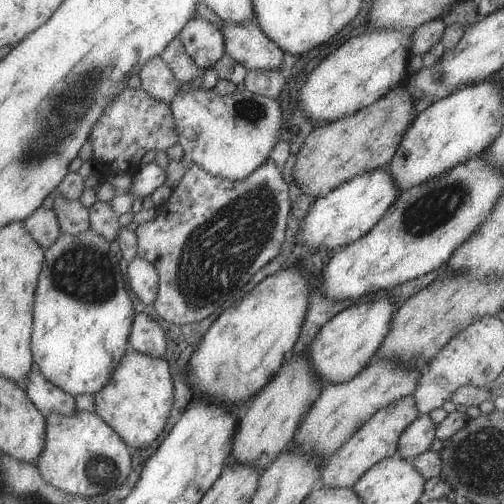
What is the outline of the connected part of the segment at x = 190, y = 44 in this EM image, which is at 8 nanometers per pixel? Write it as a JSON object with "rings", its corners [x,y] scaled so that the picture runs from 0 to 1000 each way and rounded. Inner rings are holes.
{"rings":[[[389,34],[367,44],[351,75],[369,111],[403,137],[423,133],[446,103],[438,60],[427,48]]]}

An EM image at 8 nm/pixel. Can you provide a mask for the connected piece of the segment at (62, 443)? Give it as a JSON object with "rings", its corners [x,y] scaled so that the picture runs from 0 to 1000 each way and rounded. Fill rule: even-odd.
{"rings":[[[155,815],[141,825],[97,821],[87,837],[89,885],[67,923],[93,960],[141,984],[185,988],[226,974],[252,952],[260,935],[260,889],[192,821]]]}

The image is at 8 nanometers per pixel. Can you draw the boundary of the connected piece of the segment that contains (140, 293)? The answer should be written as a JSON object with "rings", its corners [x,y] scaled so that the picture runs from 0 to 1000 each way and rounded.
{"rings":[[[270,506],[252,524],[252,560],[284,603],[306,603],[313,583],[315,548],[312,536],[292,516]]]}

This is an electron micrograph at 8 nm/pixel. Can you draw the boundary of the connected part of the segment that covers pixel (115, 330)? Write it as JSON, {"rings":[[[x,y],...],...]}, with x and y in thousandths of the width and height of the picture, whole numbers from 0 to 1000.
{"rings":[[[173,452],[169,460],[161,464],[117,464],[117,472],[85,500],[85,528],[81,528],[81,540],[77,540],[73,567],[69,571],[69,587],[65,599],[65,639],[63,659],[60,667],[60,694],[65,710],[67,728],[75,734],[77,742],[101,758],[109,770],[125,774],[125,780],[137,782],[141,788],[153,784],[177,782],[185,784],[188,778],[196,778],[216,758],[220,750],[220,738],[228,734],[228,726],[236,722],[236,714],[244,710],[248,694],[248,681],[254,679],[254,669],[260,657],[260,643],[266,631],[266,615],[248,575],[248,563],[244,562],[244,548],[240,546],[238,532],[232,524],[230,510],[216,496],[216,480],[204,476],[196,464],[188,464],[181,452]]]}

